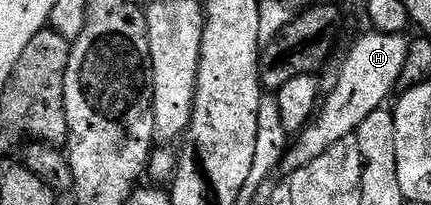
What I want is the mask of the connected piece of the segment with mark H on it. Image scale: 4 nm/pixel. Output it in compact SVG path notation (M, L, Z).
M367 32L352 46L352 51L344 58L338 69L334 88L327 91L322 105L314 117L299 133L300 139L291 143L282 159L283 169L291 172L300 170L306 164L318 160L326 148L338 144L346 136L355 134L356 129L370 116L370 112L381 109L384 102L400 84L402 67L406 64L409 39L404 34L378 34Z

